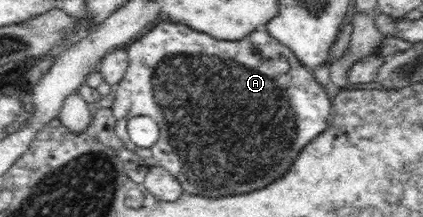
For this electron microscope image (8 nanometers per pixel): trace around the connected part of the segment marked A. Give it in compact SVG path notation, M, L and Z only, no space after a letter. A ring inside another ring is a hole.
M163 21L156 25L150 31L146 32L140 39L133 40L127 47L128 67L124 77L113 86L115 93L113 104L110 106L116 118L115 131L120 141L126 149L140 156L148 166L159 166L166 169L178 182L181 183L184 193L198 195L204 198L225 198L252 191L263 189L279 178L283 178L306 145L309 145L318 135L321 135L327 129L328 121L332 115L332 94L331 89L324 89L314 78L313 70L306 67L293 53L289 47L282 45L277 39L274 39L266 29L252 31L248 37L238 41L224 41L213 38L211 35L204 35L198 31L192 31L184 25L176 25L172 21ZM256 46L262 51L262 55L256 55L252 52ZM285 57L290 68L287 74L280 74L272 70L273 62L279 58ZM146 115L154 118L160 129L160 138L158 142L150 148L136 146L128 136L127 123L134 116Z

